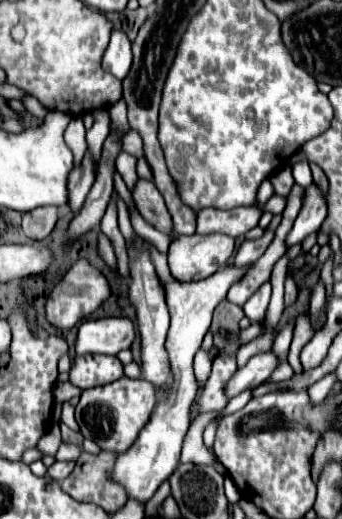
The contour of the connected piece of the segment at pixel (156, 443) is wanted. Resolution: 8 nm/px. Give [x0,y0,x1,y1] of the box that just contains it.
[111,240,249,502]

